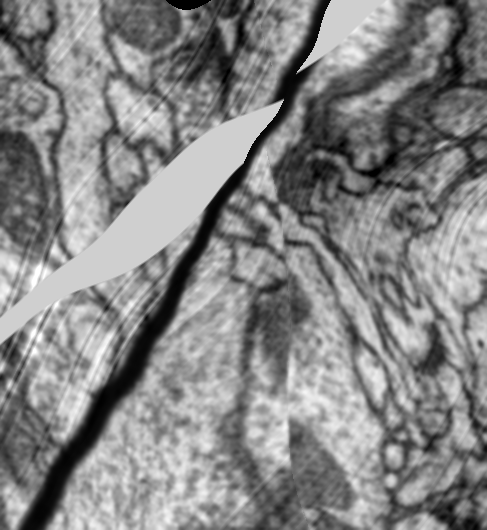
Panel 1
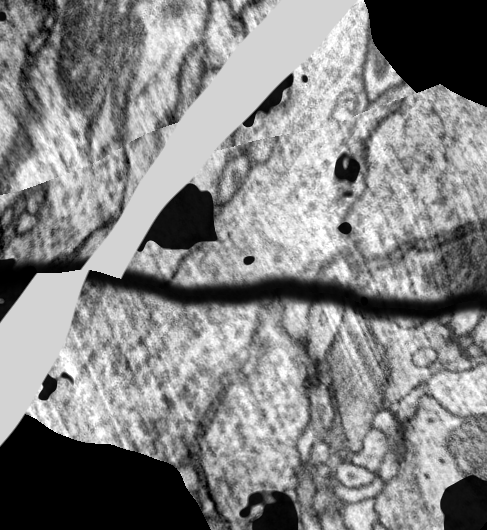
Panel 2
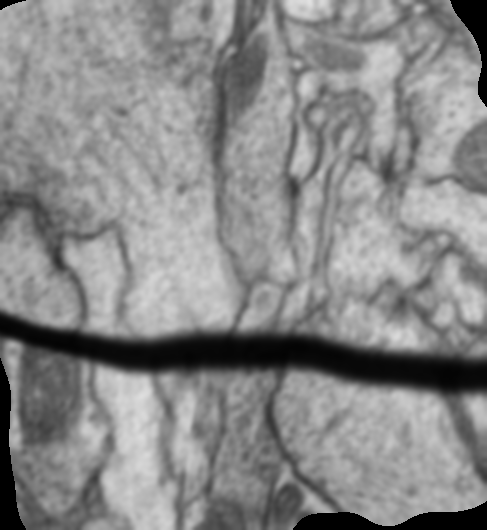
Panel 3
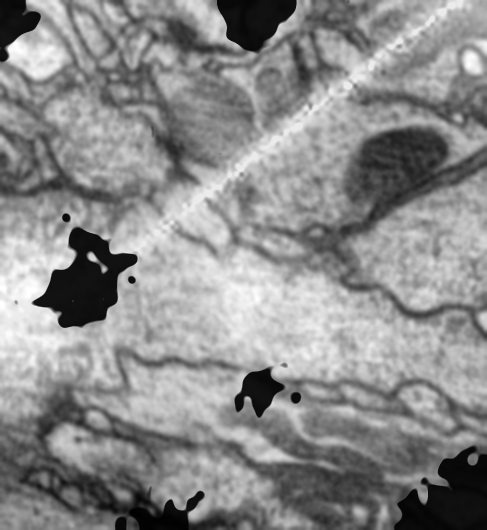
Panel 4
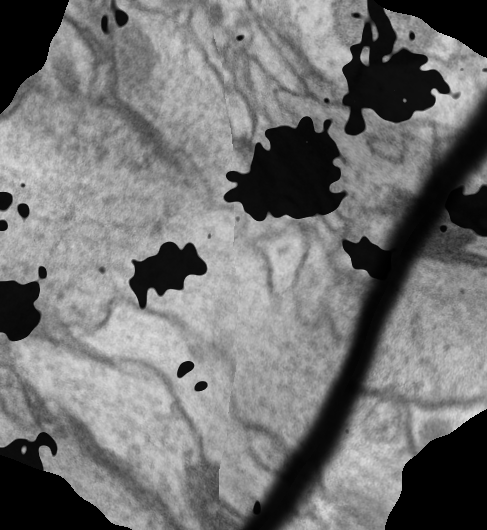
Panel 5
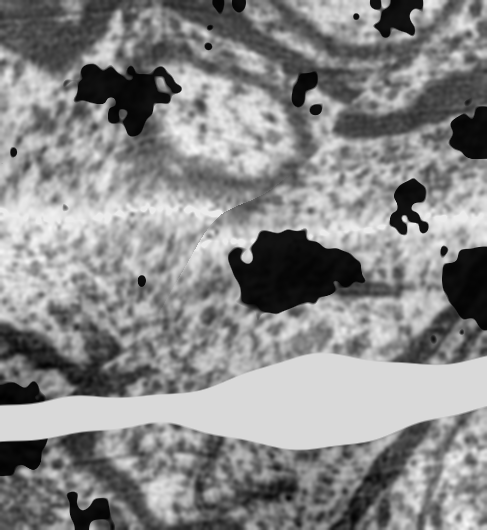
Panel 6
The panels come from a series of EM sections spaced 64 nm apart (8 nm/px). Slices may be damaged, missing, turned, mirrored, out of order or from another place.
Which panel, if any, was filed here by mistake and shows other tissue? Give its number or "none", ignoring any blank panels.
6

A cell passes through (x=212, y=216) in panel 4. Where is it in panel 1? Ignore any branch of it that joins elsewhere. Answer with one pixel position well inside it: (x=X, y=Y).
(x=255, y=263)

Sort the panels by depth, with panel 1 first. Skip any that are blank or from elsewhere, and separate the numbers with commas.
1, 3, 5, 2, 4

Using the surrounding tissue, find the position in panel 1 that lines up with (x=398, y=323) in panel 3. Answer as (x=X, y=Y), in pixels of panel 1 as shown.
(x=369, y=166)

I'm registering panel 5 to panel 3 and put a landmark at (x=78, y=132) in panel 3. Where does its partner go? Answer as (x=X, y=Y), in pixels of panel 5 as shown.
(x=37, y=259)

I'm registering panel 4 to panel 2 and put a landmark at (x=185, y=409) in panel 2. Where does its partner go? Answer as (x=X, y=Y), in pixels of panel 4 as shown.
(x=81, y=215)

